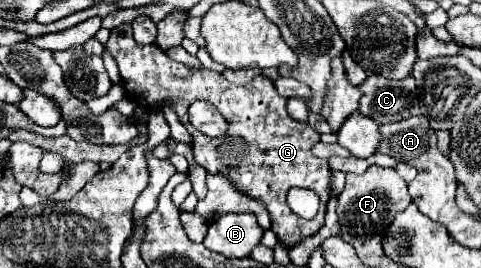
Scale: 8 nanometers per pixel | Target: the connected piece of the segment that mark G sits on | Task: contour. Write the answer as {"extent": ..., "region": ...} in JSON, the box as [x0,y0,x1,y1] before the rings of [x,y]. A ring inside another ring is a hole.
{"extent":[106,24,332,248],"region":[[[120,24],[112,28],[106,46],[118,62],[122,86],[126,86],[126,98],[146,110],[160,110],[166,104],[174,106],[174,112],[192,136],[192,150],[196,162],[210,174],[226,176],[242,194],[264,204],[270,214],[270,230],[276,234],[278,242],[284,248],[294,248],[302,244],[324,226],[332,172],[328,160],[320,160],[312,154],[312,146],[320,140],[320,134],[310,124],[300,124],[290,118],[290,114],[286,112],[288,100],[276,92],[274,84],[268,78],[258,76],[246,86],[234,86],[218,72],[204,68],[200,72],[192,72],[190,68],[184,68],[184,64],[174,62],[156,44],[138,44],[132,38],[130,24]],[[196,98],[206,100],[218,108],[218,112],[228,122],[226,134],[210,138],[190,124],[188,106],[196,102]],[[292,186],[310,188],[320,196],[320,212],[316,214],[316,218],[302,220],[288,208],[286,192]]]}

